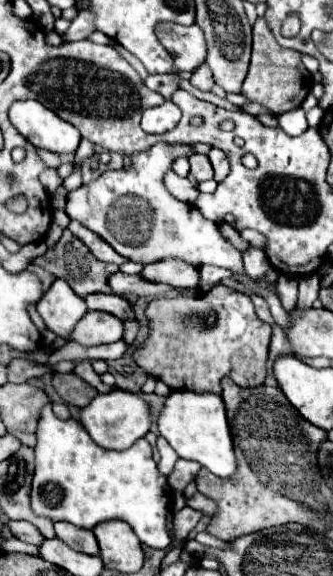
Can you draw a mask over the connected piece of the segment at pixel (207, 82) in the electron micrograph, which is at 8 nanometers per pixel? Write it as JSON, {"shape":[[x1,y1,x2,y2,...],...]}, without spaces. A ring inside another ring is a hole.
{"shape":[[206,62,200,64,200,66,194,70,190,82,192,82,196,88,200,88,200,90,210,90,210,88,214,86,214,78,212,78,212,72,210,72,210,68,208,68]]}

